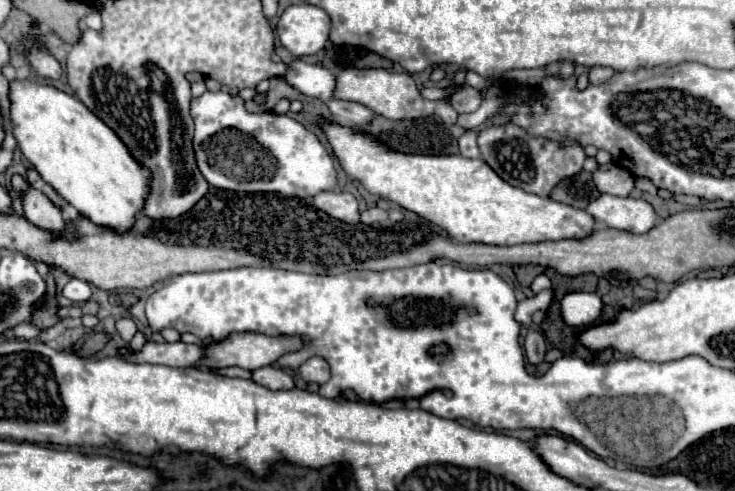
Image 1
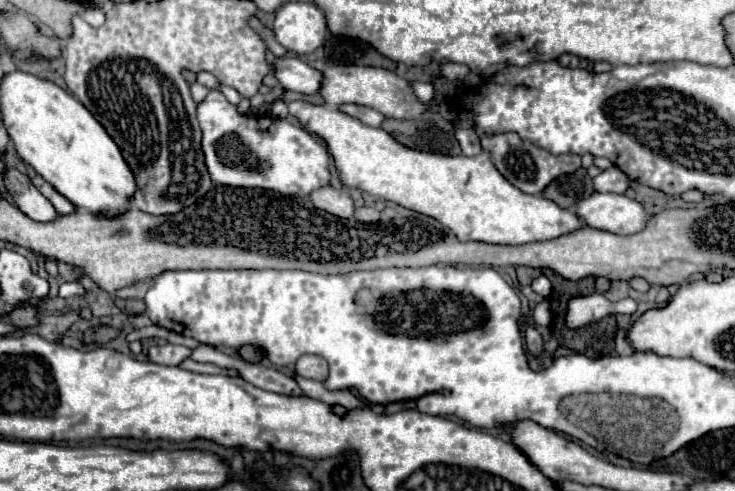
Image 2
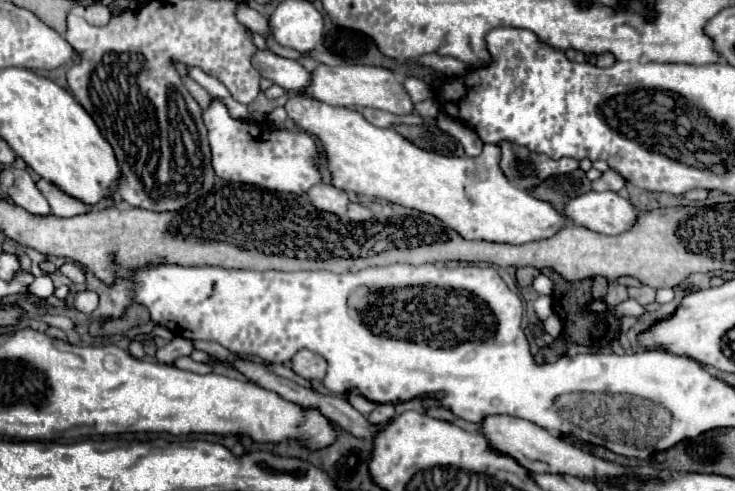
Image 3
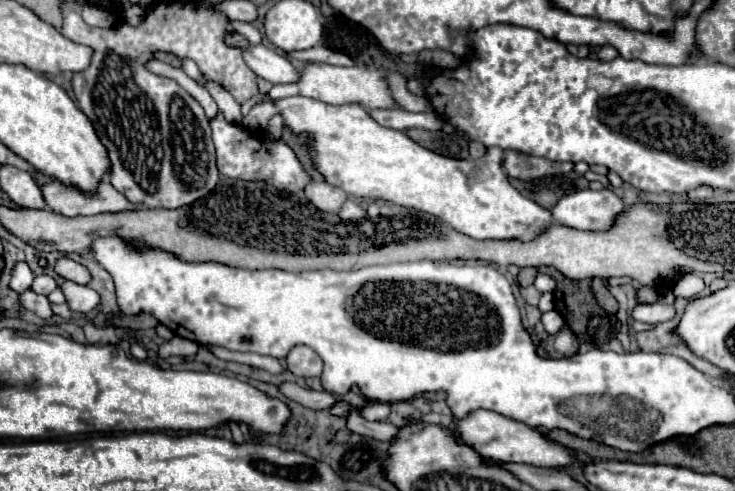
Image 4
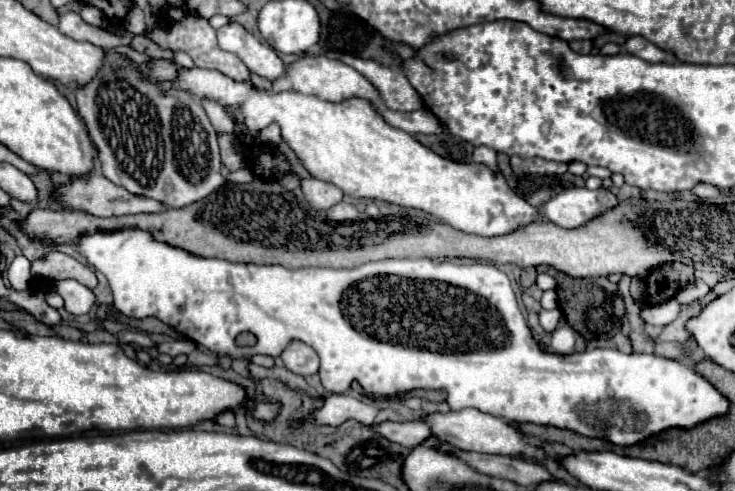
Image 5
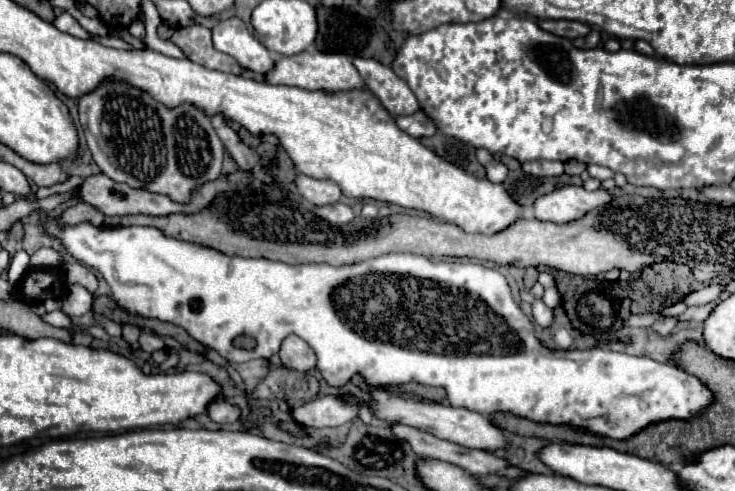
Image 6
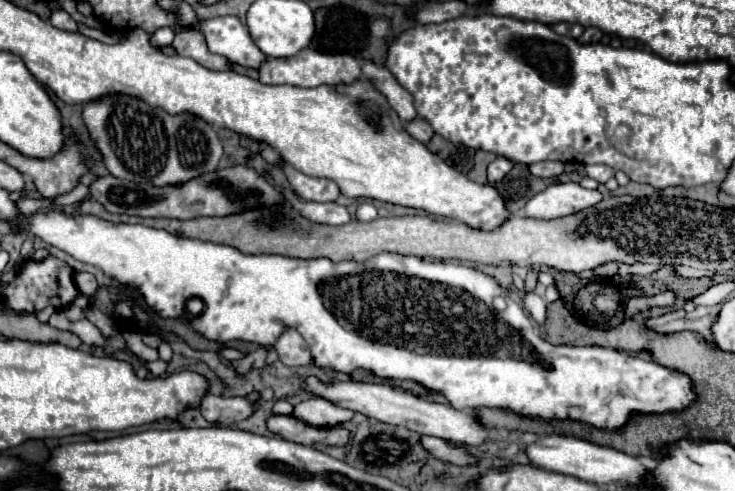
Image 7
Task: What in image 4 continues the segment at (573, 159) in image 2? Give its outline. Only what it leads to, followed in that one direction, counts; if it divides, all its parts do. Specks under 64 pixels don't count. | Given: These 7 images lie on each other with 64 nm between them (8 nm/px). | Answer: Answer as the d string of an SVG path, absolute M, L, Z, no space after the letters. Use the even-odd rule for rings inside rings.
M506 150L504 168L510 178L530 182L530 180L538 180L550 174L568 174L570 170L574 170L574 164L572 162L552 162L552 160L544 160L538 156L528 156L524 152Z

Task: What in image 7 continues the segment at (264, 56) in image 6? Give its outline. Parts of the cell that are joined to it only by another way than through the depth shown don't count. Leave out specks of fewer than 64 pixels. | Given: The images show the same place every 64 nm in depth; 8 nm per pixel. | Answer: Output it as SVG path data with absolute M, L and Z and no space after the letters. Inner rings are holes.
M220 16L212 20L204 20L198 26L206 34L206 42L210 52L222 54L232 62L246 68L260 68L266 56L252 44L252 36L248 36L248 28L236 16Z

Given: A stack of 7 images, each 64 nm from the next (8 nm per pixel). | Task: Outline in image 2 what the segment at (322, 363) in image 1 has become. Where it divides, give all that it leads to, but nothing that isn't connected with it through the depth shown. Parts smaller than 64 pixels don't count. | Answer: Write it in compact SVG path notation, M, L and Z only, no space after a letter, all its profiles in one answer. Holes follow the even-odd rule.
M310 354L300 356L300 360L296 362L296 374L302 378L324 382L328 378L328 362L320 356L310 356Z

